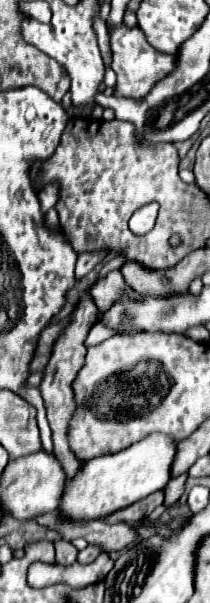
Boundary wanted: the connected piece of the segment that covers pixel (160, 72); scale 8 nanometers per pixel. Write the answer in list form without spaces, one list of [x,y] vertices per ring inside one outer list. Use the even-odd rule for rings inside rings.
[[[122,22],[118,26],[112,26],[110,36],[112,36],[112,54],[114,54],[112,70],[118,76],[118,86],[114,90],[116,96],[126,96],[126,98],[140,100],[152,90],[152,86],[156,82],[160,82],[160,78],[166,78],[168,74],[172,74],[172,70],[176,70],[178,54],[164,54],[164,52],[158,52],[156,48],[152,48],[146,42],[146,36],[138,26],[128,28]]]

